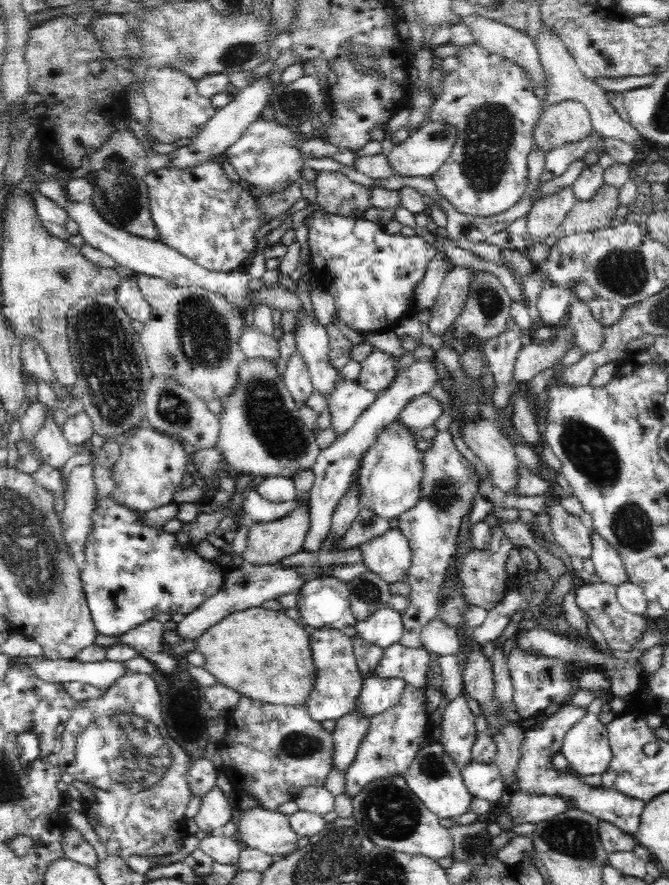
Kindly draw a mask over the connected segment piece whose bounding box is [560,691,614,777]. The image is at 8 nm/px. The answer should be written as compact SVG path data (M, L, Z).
M608 691L605 695L594 697L587 708L586 716L582 720L578 720L563 738L560 752L567 758L570 768L580 777L602 774L610 766L612 750L608 741L608 731L606 724L598 721L598 715L602 712L602 705L608 703L613 697L611 691Z

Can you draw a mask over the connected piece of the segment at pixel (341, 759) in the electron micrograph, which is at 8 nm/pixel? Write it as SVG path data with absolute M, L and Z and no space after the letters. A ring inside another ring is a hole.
M352 709L337 720L332 732L334 741L332 768L335 766L345 774L345 770L356 756L363 736L368 730L370 719L370 717L362 715L358 709Z

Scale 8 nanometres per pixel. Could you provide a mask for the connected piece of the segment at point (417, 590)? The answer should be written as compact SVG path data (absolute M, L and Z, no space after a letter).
M439 432L429 441L432 443L421 458L424 465L422 474L421 500L412 509L403 513L399 518L398 529L410 541L412 547L412 566L407 574L406 582L411 591L408 595L408 606L402 613L404 630L399 643L410 649L423 648L420 641L422 628L437 618L440 604L440 588L444 581L447 568L454 557L458 533L464 520L474 508L478 488L478 474L468 460L458 452L450 432Z

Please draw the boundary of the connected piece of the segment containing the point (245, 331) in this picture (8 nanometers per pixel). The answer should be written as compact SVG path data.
M244 324L238 345L246 358L278 360L280 356L278 341L278 335L267 335L260 332L254 325Z

